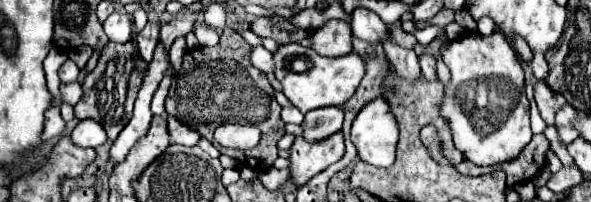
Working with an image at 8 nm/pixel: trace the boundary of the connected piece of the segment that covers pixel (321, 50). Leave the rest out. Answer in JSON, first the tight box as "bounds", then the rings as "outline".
{"bounds":[311,20,353,56],"outline":[[[329,20],[311,32],[313,50],[321,56],[345,56],[353,50],[351,26],[343,20]]]}

